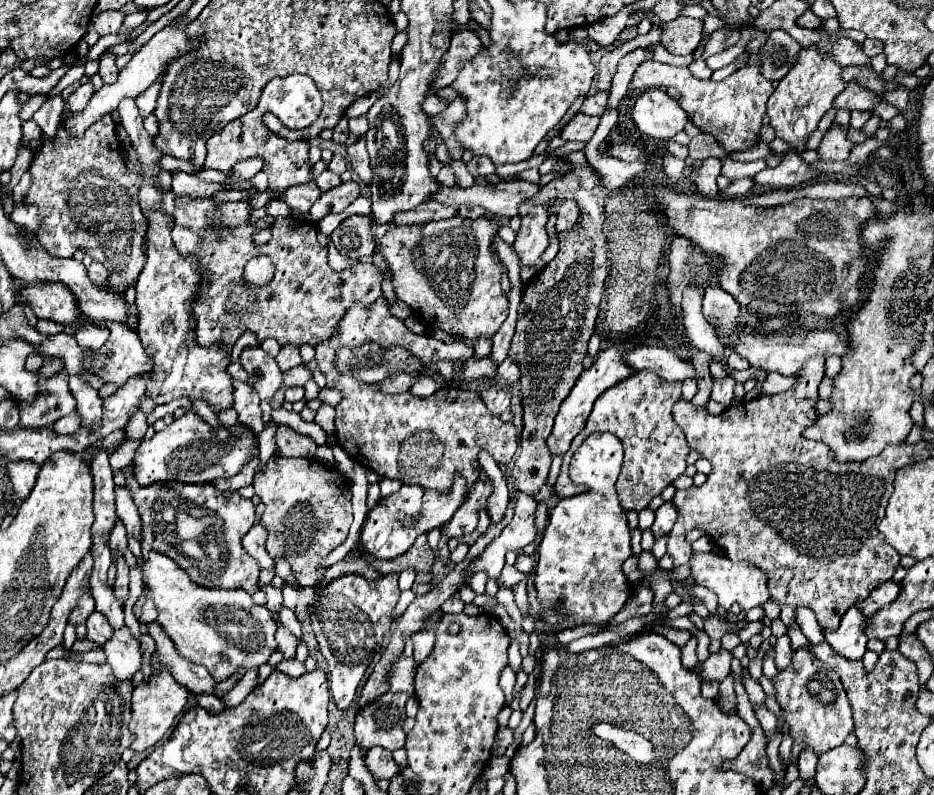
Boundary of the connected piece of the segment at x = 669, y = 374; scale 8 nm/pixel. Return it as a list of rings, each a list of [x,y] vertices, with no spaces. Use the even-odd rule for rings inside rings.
[[[639,346],[625,354],[623,358],[629,366],[635,370],[651,370],[657,372],[663,380],[669,382],[685,382],[689,378],[695,378],[695,368],[691,362],[681,360],[677,354],[665,348],[651,348],[651,346]]]

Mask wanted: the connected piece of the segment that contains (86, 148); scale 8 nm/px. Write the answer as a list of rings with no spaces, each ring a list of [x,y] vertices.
[[[103,116],[101,120],[91,124],[83,136],[71,136],[65,132],[63,126],[59,126],[57,136],[53,140],[43,138],[43,146],[33,158],[31,174],[33,174],[33,184],[29,188],[29,194],[25,196],[25,202],[37,204],[39,208],[41,226],[37,238],[41,246],[49,252],[49,256],[71,258],[77,248],[83,248],[93,260],[99,260],[107,266],[107,270],[111,272],[107,284],[113,290],[125,292],[129,284],[135,284],[145,264],[143,242],[145,242],[147,220],[139,208],[139,190],[143,184],[143,176],[129,172],[129,168],[125,166],[121,146],[115,134],[115,122],[111,120],[111,116]]]

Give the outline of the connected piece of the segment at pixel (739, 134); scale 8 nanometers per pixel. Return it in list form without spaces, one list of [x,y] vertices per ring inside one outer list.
[[[647,60],[633,74],[629,88],[633,92],[643,92],[649,88],[667,88],[667,86],[679,90],[679,102],[681,108],[689,114],[689,120],[703,134],[711,134],[715,142],[725,150],[727,158],[731,158],[733,152],[749,150],[759,142],[765,116],[765,102],[771,96],[771,82],[761,76],[761,68],[757,64],[743,64],[725,80],[713,82],[695,78],[685,66],[669,66]]]

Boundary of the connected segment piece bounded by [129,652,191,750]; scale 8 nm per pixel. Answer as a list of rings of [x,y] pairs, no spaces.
[[[157,652],[151,654],[149,666],[153,670],[149,680],[143,680],[141,684],[137,684],[133,688],[133,700],[131,700],[133,716],[129,722],[129,730],[135,732],[135,740],[131,744],[133,750],[147,750],[147,748],[155,746],[165,736],[165,732],[169,730],[173,720],[185,710],[189,696],[191,696],[191,692],[183,684],[177,684],[177,680],[173,680],[171,672],[165,670],[161,660],[157,658]]]

